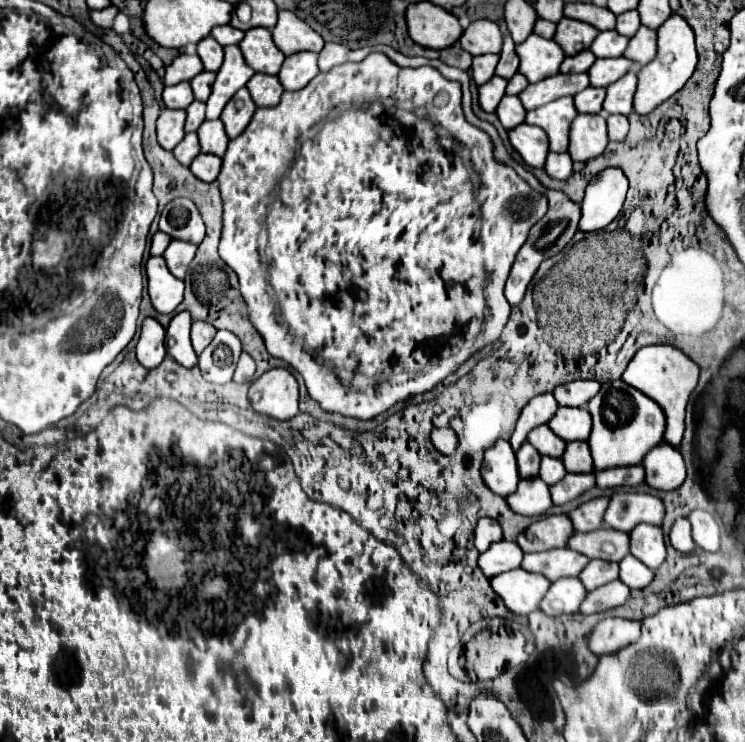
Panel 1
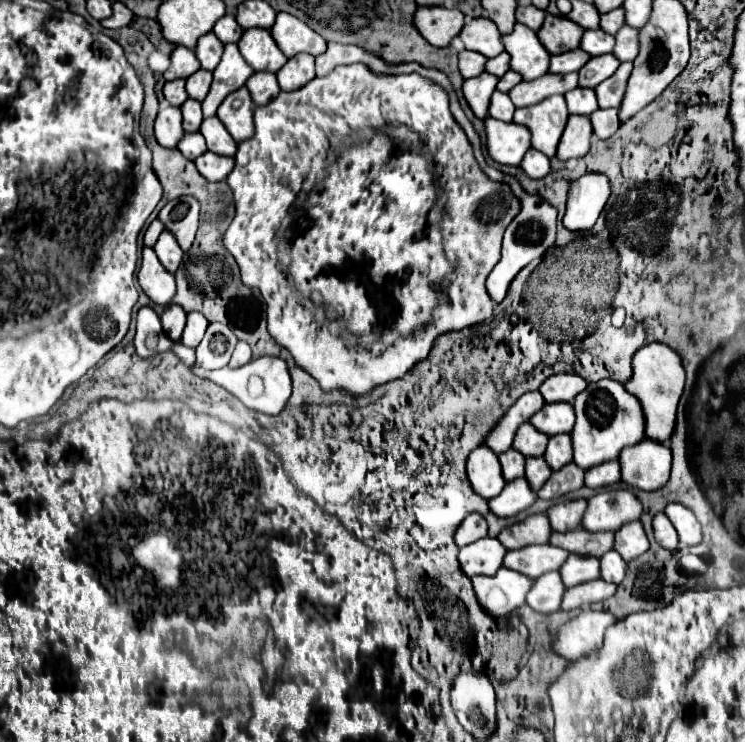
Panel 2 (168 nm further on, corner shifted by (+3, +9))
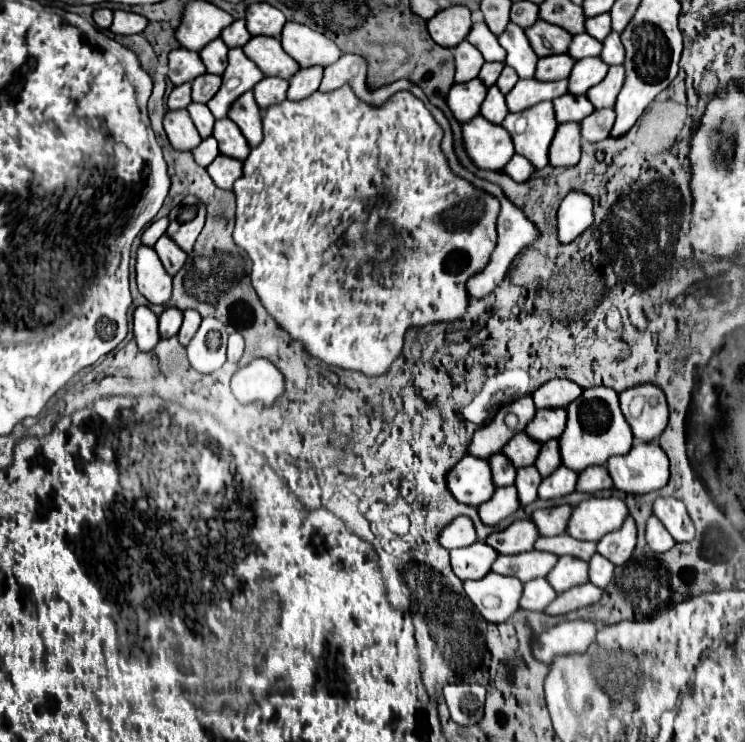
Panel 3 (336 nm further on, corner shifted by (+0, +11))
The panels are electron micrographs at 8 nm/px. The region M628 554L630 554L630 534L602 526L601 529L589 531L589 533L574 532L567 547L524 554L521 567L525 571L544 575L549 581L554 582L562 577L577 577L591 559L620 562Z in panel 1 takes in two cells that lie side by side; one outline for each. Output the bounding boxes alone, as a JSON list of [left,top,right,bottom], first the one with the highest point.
[[567,526,630,562],[522,547,591,582]]

